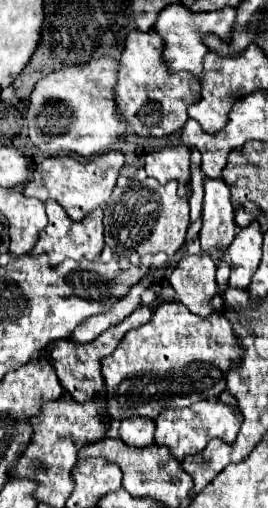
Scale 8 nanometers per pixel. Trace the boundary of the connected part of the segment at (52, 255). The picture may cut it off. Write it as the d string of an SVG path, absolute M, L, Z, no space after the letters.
M48 199L46 201L46 215L48 215L48 225L40 231L38 235L38 241L34 245L34 249L30 251L30 255L48 255L48 263L50 267L58 267L64 259L76 259L80 261L82 257L84 259L96 259L102 249L104 249L104 225L102 225L102 209L96 209L94 213L90 213L88 217L84 217L82 221L74 223L70 221L70 217L64 213L64 209Z

